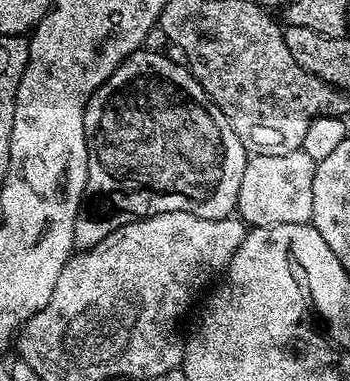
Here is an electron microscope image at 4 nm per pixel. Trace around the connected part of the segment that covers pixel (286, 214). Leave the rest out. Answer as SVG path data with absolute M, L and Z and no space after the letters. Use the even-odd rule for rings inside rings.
M306 152L284 153L284 157L250 155L246 160L244 178L240 180L237 214L243 223L255 227L297 227L310 223L312 217L312 177L316 162Z

